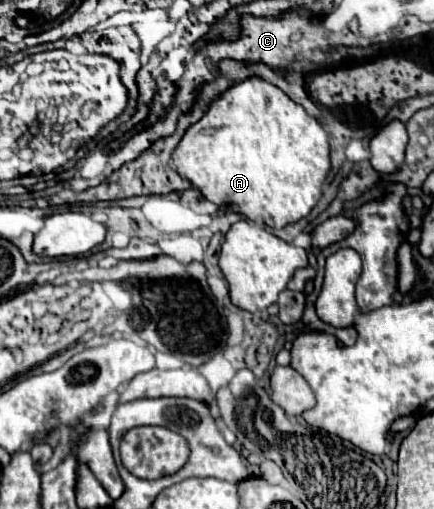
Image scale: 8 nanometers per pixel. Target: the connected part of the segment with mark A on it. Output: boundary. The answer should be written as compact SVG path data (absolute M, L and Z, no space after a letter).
M248 78L246 82L242 84L236 84L232 86L228 92L224 92L216 102L212 102L210 110L206 112L206 116L196 122L194 126L188 128L188 132L184 134L182 142L178 144L176 152L174 152L174 166L178 170L178 174L182 178L188 178L192 182L194 188L198 188L202 192L202 196L218 206L228 206L232 212L238 212L238 214L244 214L250 222L254 224L264 224L268 228L284 228L288 224L294 224L298 222L300 218L308 216L310 210L316 206L316 202L320 200L322 196L322 184L326 182L326 176L330 172L330 146L328 146L328 134L324 132L324 128L318 124L316 118L308 116L306 110L302 106L298 106L296 102L292 102L282 90L278 90L276 86L260 80L260 78Z

